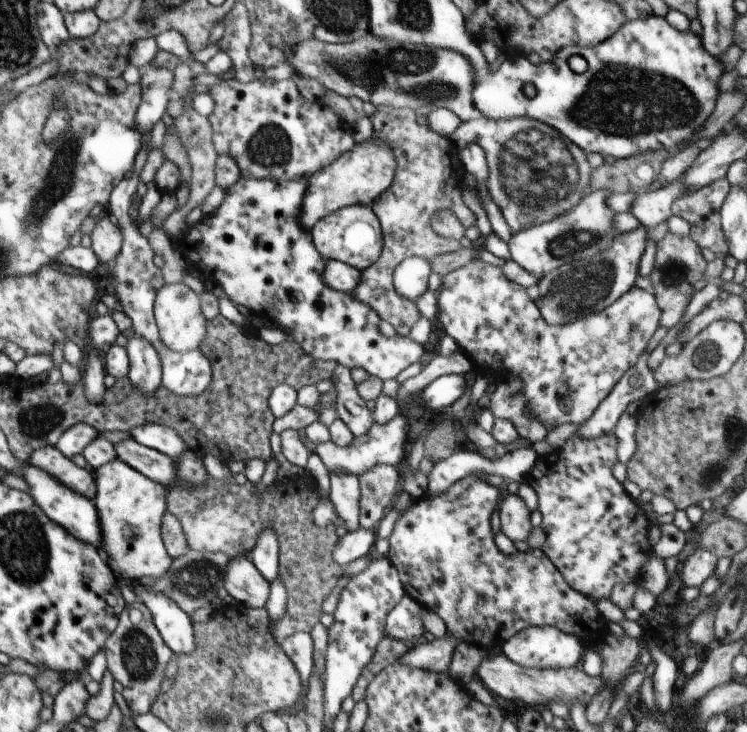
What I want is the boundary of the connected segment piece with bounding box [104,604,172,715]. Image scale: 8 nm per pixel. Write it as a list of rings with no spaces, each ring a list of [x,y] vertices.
[[[137,604],[136,607],[142,611],[143,620],[134,624],[127,615],[120,617],[119,627],[107,639],[104,654],[108,661],[107,670],[114,677],[114,681],[124,687],[122,695],[133,715],[144,715],[150,712],[150,707],[161,694],[162,681],[165,679],[172,651],[154,627],[150,612],[142,604]]]

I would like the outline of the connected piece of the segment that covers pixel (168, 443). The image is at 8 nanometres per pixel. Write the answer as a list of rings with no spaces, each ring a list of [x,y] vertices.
[[[144,424],[129,432],[131,438],[140,445],[158,450],[172,459],[180,457],[188,448],[177,433],[165,425]]]

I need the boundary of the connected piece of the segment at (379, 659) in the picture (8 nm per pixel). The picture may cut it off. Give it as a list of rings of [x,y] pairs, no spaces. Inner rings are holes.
[[[384,635],[376,648],[373,660],[363,667],[361,676],[357,679],[353,692],[350,694],[354,702],[364,699],[368,684],[372,682],[376,674],[379,674],[386,666],[399,661],[406,652],[408,652],[408,648],[404,642],[395,640],[389,635]]]

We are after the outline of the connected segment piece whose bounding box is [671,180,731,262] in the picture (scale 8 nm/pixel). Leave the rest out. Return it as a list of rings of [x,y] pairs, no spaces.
[[[726,180],[715,181],[696,191],[688,190],[672,206],[673,215],[683,218],[690,224],[689,238],[698,244],[706,262],[715,260],[718,256],[726,258],[729,254],[721,228],[720,210],[730,190],[731,185]]]

